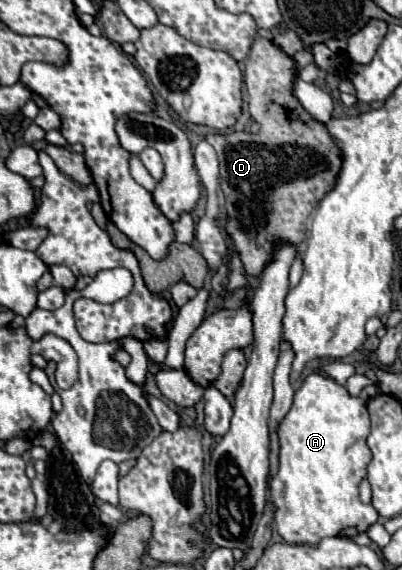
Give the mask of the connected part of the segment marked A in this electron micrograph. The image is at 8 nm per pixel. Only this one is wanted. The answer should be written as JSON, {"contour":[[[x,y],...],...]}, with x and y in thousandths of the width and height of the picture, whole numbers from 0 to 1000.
{"contour":[[[769,656],[754,677],[734,688],[729,712],[689,751],[694,761],[694,828],[674,842],[669,877],[684,884],[689,933],[719,954],[789,954],[808,940],[888,940],[913,933],[943,909],[923,884],[903,884],[893,874],[893,846],[913,835],[913,814],[923,811],[923,789],[913,782],[918,726],[908,702],[873,698],[853,677],[799,656]]]}

